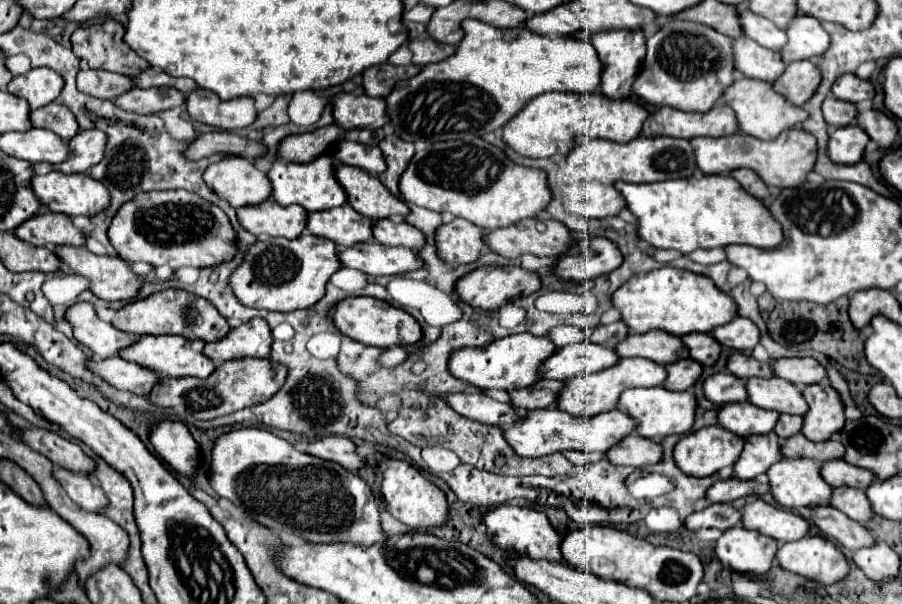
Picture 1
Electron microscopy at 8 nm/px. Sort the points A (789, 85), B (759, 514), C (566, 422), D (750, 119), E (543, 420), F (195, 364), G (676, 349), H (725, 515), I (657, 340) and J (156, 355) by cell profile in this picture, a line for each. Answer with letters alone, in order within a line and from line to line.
A
B
C E
D
F J
G I
H

